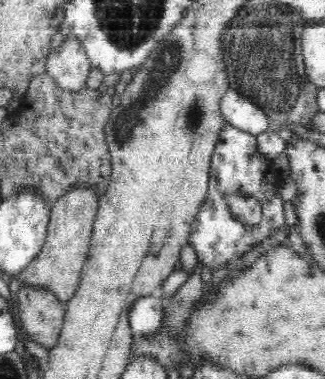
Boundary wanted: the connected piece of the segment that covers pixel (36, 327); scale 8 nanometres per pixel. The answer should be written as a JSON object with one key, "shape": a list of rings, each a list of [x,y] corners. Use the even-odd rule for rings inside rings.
{"shape":[[[18,284],[20,322],[29,341],[49,350],[57,345],[67,306],[51,291]]]}

